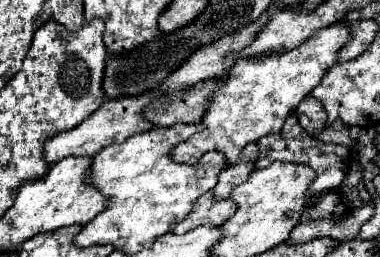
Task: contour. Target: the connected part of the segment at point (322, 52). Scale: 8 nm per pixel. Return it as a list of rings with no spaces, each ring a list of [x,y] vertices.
[[[340,21],[328,29],[322,29],[320,33],[304,41],[300,47],[288,53],[280,53],[280,57],[264,57],[264,61],[260,61],[260,57],[248,57],[236,61],[228,77],[224,79],[224,85],[216,89],[212,105],[208,107],[202,119],[204,131],[180,143],[172,151],[174,161],[198,165],[204,153],[220,151],[226,155],[228,163],[234,165],[240,157],[240,151],[248,143],[282,129],[286,117],[296,109],[296,105],[300,105],[300,101],[308,97],[310,91],[322,81],[324,73],[332,65],[336,65],[338,61],[336,53],[348,41],[350,41],[348,23]]]

